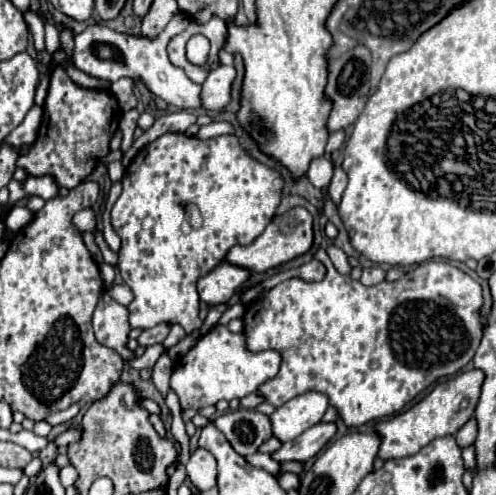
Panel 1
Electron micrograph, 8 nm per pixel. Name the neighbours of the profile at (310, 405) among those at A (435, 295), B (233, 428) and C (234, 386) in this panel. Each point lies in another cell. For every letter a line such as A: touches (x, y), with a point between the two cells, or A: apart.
A: touches (305, 393)
B: touches (270, 426)
C: apart

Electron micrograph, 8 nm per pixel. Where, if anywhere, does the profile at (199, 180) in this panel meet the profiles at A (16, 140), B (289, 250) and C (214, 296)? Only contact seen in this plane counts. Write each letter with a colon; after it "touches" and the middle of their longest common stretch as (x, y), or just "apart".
A: apart
B: touches (250, 242)
C: touches (201, 277)

